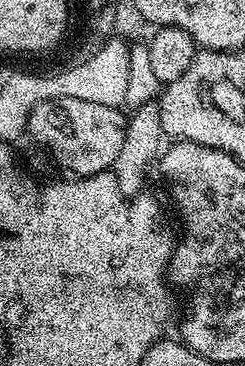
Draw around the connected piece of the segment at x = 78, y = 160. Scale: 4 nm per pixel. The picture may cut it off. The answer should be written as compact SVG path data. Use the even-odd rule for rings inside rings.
M51 97L51 101L39 101L39 105L31 109L27 135L35 142L42 143L49 150L50 157L63 170L69 171L65 173L73 177L84 177L98 175L113 168L119 157L119 148L123 145L126 122L127 115L121 107L99 105L99 101L79 101L79 97Z

